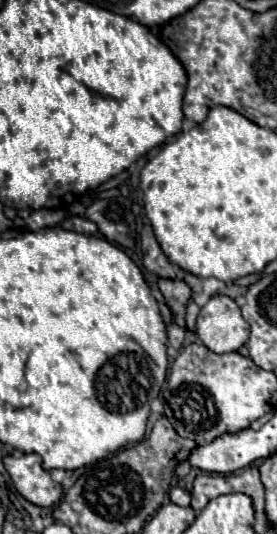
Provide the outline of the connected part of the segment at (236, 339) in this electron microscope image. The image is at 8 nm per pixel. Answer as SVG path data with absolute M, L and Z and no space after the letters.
M216 294L200 310L196 334L208 350L226 354L246 344L250 324L242 318L240 308L232 298Z

